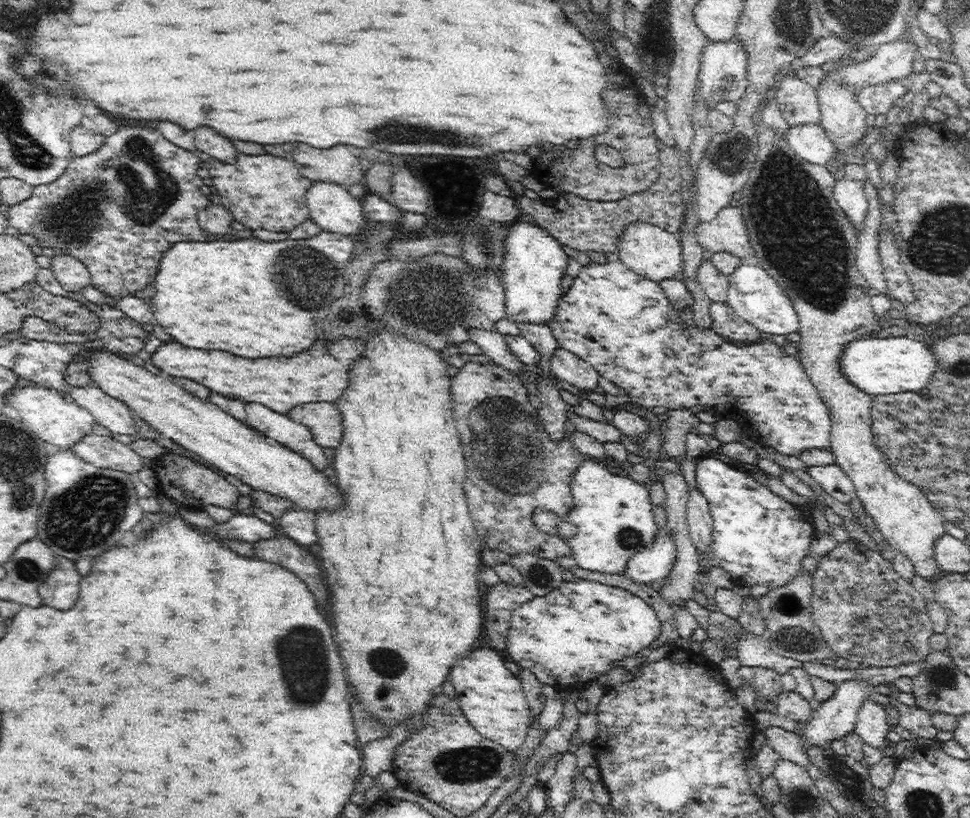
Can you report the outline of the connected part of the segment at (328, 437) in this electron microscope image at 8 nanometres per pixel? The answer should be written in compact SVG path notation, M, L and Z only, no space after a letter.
M334 402L324 404L300 404L294 406L288 416L294 422L300 422L308 426L314 443L330 451L339 444L339 437L342 436L342 426L338 420L338 410L334 408Z

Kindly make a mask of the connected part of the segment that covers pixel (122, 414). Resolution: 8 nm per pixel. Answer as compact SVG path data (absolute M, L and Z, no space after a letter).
M91 384L87 387L70 389L73 399L93 414L95 422L116 434L135 435L134 416L124 403L114 400Z

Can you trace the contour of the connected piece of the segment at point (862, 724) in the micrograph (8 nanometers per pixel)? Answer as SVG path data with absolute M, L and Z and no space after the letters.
M868 699L857 716L853 732L862 740L862 744L880 749L889 733L888 727L883 706Z

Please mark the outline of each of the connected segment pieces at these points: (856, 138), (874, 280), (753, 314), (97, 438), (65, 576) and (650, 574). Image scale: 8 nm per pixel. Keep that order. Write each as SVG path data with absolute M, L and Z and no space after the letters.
M822 80L816 93L820 112L819 126L822 128L822 135L826 135L826 139L830 141L830 146L832 146L834 152L856 152L856 146L869 129L865 123L867 118L865 111L854 100L854 90L836 87L836 85Z
M865 182L865 191L870 205L870 212L867 216L866 230L859 236L857 244L857 264L859 272L863 274L867 284L874 288L876 292L892 299L891 290L883 277L883 269L878 256L878 239L876 239L876 228L878 222L882 220L880 213L879 197L873 186Z
M753 260L743 261L734 273L729 274L726 301L736 310L736 314L745 318L761 332L786 336L799 330L799 318L790 299L774 279L768 276L766 270L759 268Z
M90 433L78 442L72 450L82 459L92 465L104 469L123 471L128 474L138 474L144 470L142 456L132 450L130 445L122 444L113 437Z
M61 557L57 570L38 588L42 607L50 606L60 612L70 610L78 600L78 582L80 576L73 561Z
M660 532L654 542L626 562L622 575L636 587L657 586L674 564L674 545L670 534Z

